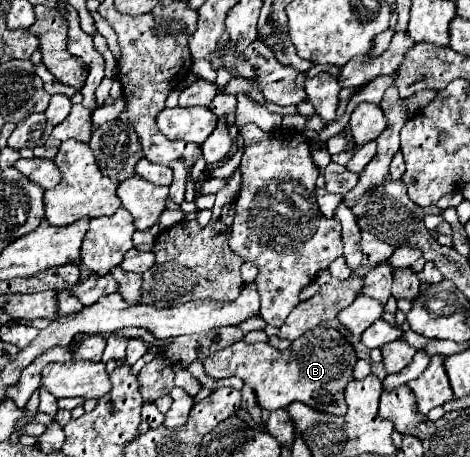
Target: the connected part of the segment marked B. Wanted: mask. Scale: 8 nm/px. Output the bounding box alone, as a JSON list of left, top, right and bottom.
[203,326,357,416]

